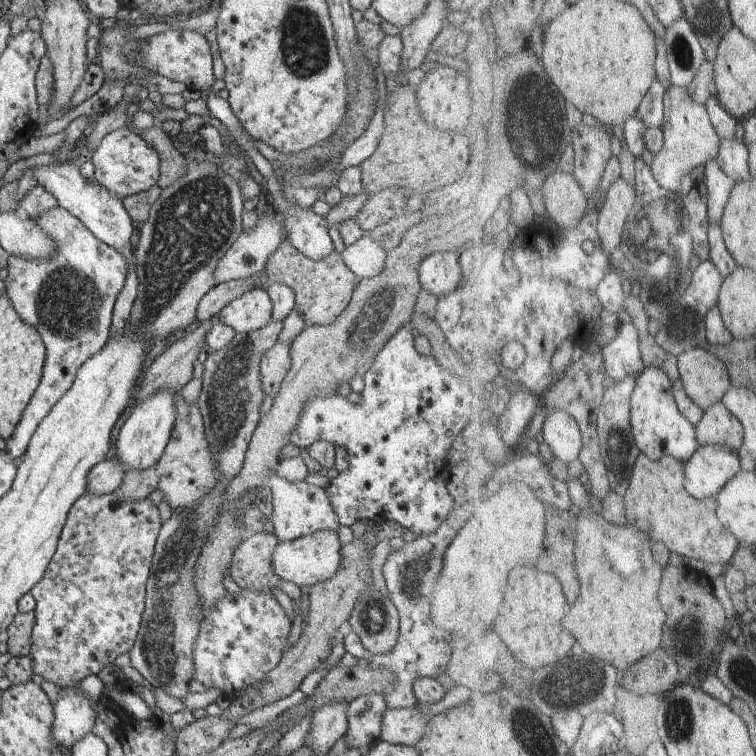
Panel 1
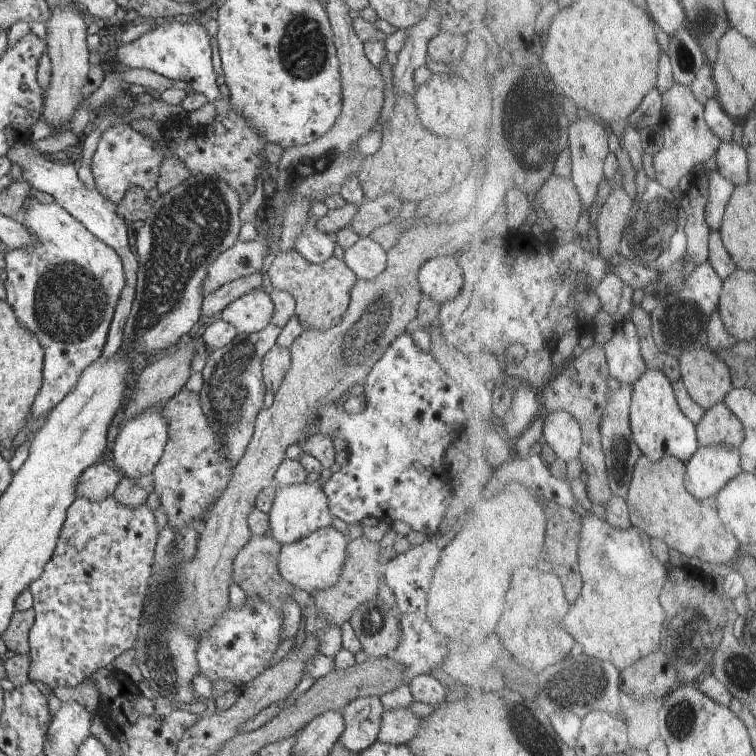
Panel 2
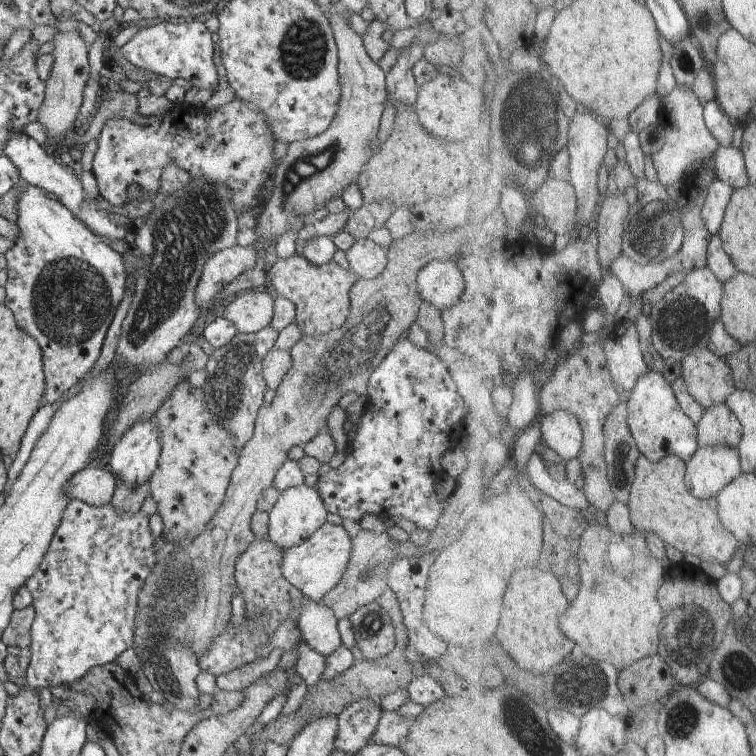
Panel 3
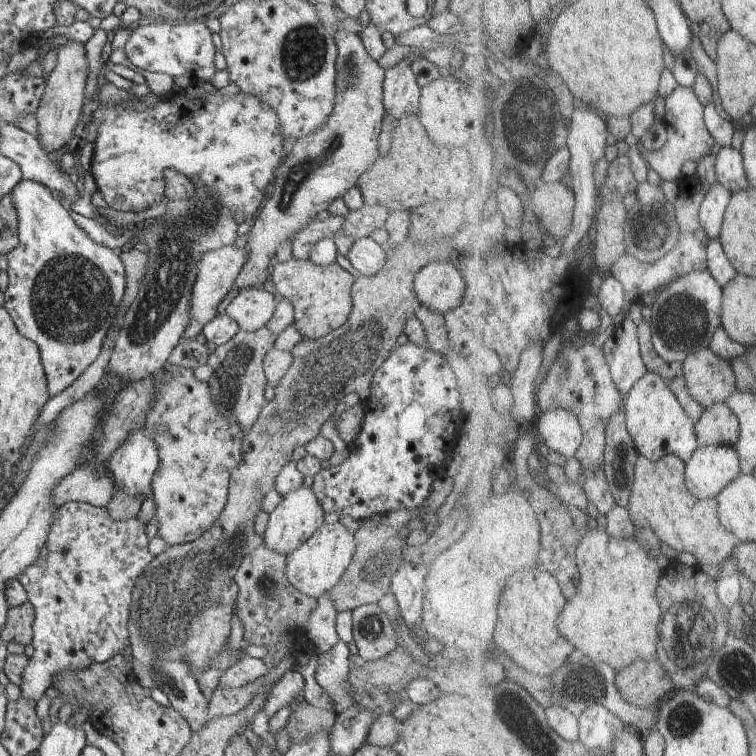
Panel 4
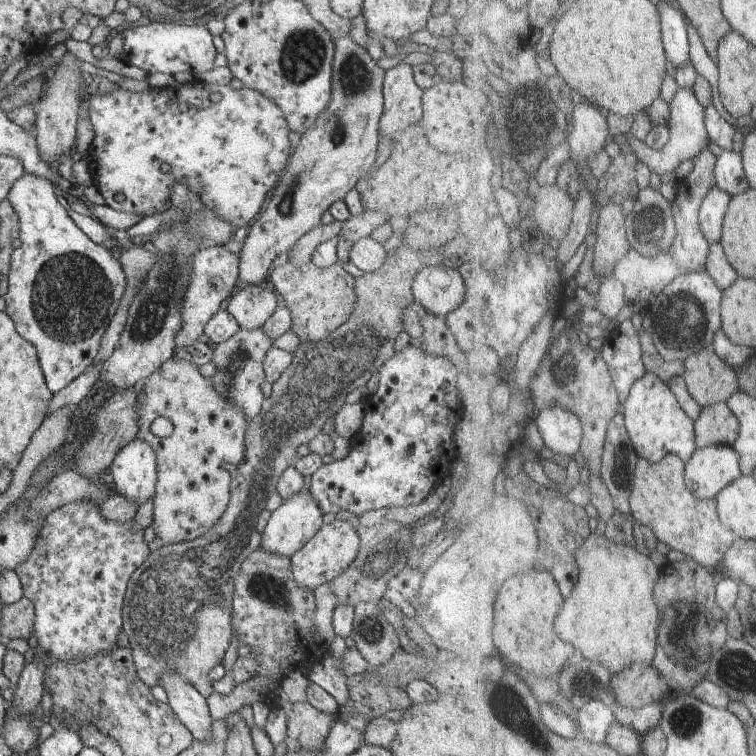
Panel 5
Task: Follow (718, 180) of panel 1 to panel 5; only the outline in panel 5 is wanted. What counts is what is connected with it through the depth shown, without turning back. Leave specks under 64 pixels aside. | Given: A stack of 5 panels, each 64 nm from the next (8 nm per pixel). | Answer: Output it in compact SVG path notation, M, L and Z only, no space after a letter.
M717 186L704 201L701 210L701 223L708 240L712 244L723 242L725 222L734 197L730 192L726 192Z

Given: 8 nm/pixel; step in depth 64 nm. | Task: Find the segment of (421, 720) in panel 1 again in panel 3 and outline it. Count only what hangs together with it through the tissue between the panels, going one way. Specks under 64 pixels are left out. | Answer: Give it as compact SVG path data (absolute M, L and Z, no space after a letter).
M382 711L370 743L398 747L402 740L406 740L412 719L410 716L401 716L398 711Z

